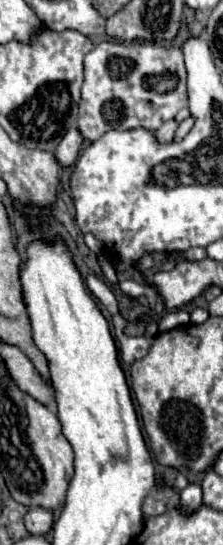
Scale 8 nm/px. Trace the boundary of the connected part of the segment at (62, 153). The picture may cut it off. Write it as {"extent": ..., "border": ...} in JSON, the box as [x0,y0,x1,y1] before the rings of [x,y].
{"extent":[55,126,83,168],"border":[[[73,126],[61,140],[61,144],[55,148],[55,158],[63,168],[69,168],[75,164],[75,160],[79,158],[81,152],[81,144],[83,144],[83,136],[77,132],[77,126]]]}

